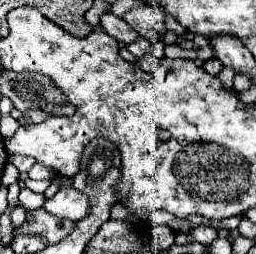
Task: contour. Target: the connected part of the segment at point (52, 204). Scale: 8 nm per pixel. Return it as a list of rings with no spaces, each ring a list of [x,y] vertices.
[[[73,185],[61,187],[51,199],[45,199],[43,209],[55,217],[77,221],[77,217],[85,217],[87,209],[87,195],[79,193]]]

